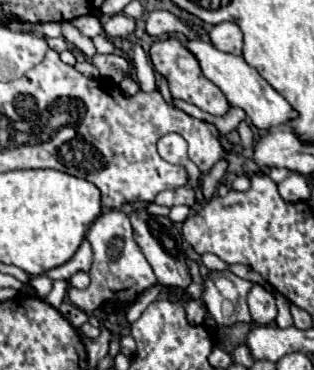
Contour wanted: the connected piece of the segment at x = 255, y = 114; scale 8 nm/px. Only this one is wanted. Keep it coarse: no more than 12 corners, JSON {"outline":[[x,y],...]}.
{"outline":[[187,40],[203,74],[253,126],[295,118],[245,58]]}

